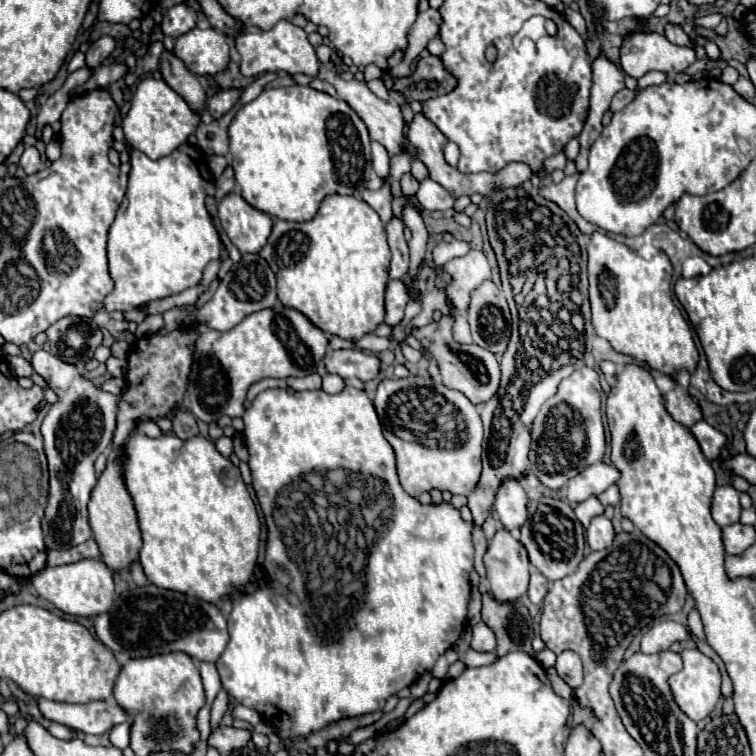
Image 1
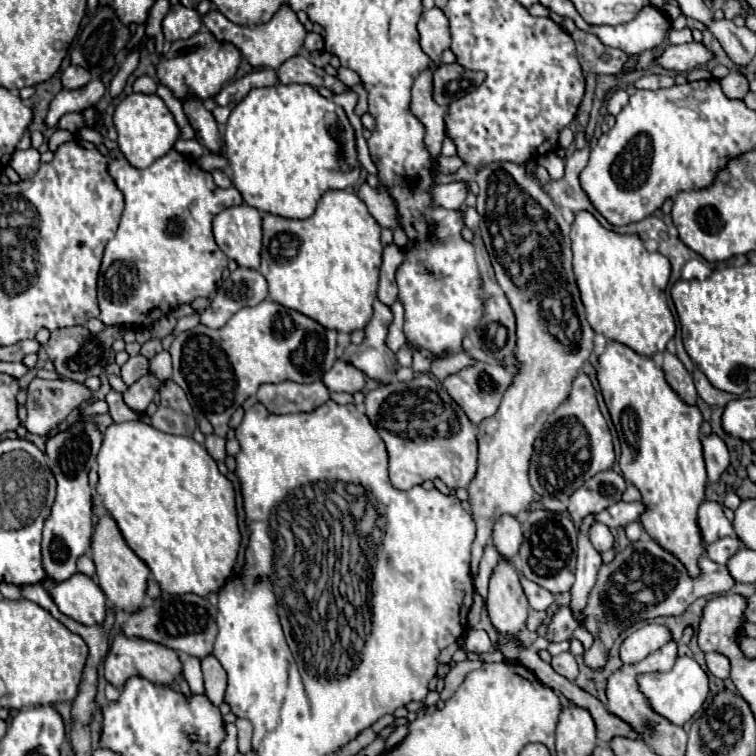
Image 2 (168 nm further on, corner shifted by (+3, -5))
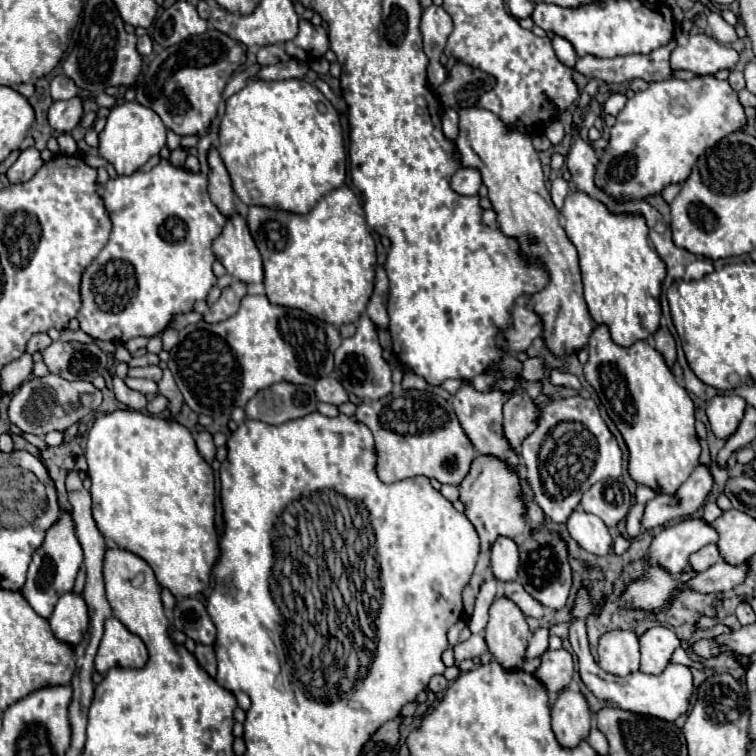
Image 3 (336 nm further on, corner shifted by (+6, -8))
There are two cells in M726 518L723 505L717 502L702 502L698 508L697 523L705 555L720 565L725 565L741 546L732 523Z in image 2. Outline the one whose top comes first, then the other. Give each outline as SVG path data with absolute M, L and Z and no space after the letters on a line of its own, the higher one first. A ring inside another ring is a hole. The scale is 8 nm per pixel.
M702 502L697 512L698 529L704 546L723 537L735 536L732 523L726 519L723 505L717 502Z
M738 536L723 537L723 539L714 541L711 545L705 546L705 555L712 561L720 565L725 565L729 557L740 549L741 541Z

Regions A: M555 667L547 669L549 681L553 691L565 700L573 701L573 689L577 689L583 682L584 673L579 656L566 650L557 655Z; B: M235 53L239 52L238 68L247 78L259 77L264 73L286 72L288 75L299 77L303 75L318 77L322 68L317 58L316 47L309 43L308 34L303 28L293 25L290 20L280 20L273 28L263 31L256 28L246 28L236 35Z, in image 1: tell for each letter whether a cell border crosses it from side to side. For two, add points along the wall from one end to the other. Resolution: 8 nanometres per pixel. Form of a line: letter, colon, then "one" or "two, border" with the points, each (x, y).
A: two, border (554, 667), (556, 673), (573, 688)
B: one

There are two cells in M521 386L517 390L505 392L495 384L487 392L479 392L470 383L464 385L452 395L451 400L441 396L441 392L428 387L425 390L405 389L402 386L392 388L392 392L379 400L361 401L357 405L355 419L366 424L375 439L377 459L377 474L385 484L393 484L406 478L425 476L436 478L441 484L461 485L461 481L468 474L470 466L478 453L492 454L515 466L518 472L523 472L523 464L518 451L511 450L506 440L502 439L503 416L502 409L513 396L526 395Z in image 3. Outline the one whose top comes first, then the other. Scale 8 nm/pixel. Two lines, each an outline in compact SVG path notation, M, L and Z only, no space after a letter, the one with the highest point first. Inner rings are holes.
M465 381L464 385L451 398L459 423L461 423L465 434L475 446L476 453L492 454L493 456L504 458L504 460L509 461L509 464L515 466L518 472L523 472L523 464L519 453L511 450L509 444L506 444L506 440L502 439L502 409L505 403L513 396L526 395L525 392L526 390L523 386L517 388L517 390L511 390L511 392L505 392L497 384L487 392L479 392L471 385L470 381Z
M394 386L388 396L361 401L356 411L355 419L373 433L378 456L376 470L385 484L425 476L436 478L441 484L459 486L468 474L476 448L459 423L452 401L441 392L432 387L416 390Z

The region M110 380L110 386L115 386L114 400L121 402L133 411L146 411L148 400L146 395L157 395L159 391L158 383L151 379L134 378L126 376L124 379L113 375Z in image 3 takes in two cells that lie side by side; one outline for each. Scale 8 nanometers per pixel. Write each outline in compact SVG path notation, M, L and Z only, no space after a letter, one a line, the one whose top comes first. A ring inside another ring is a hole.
M113 375L114 377L110 380L110 386L115 386L115 396L113 397L114 400L121 402L133 411L146 411L146 407L148 404L148 400L146 395L140 394L140 392L133 391L133 389L129 389L127 387L126 381L121 379L120 377Z
M126 376L124 381L127 383L127 387L129 389L133 389L133 391L140 392L140 394L144 395L157 395L159 391L158 383L153 382L151 379L145 378L134 378Z

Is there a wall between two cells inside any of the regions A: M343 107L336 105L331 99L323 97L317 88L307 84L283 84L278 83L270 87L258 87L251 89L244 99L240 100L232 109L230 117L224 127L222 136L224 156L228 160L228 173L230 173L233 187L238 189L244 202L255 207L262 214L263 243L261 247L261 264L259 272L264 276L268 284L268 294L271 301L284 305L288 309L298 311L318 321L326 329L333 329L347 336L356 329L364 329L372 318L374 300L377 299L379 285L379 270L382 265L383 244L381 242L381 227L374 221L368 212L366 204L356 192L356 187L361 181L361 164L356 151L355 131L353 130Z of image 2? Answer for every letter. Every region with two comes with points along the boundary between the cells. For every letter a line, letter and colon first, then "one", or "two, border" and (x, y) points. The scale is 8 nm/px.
A: two, border (355, 189), (348, 187), (328, 190), (306, 218), (288, 218), (271, 212), (262, 214)

